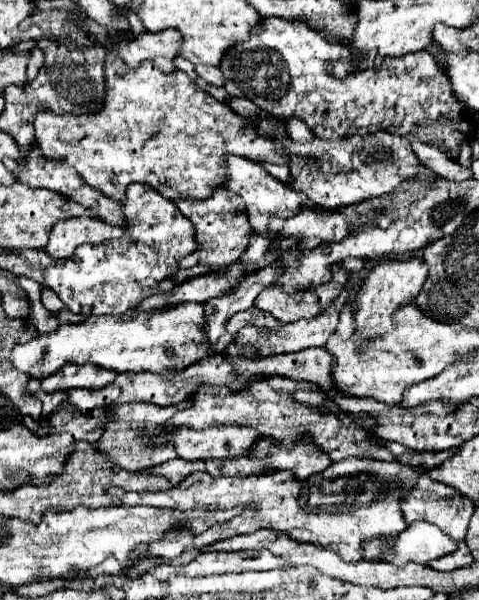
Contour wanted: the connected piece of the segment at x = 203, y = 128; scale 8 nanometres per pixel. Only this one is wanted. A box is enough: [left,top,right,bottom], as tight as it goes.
[34,56,290,200]

